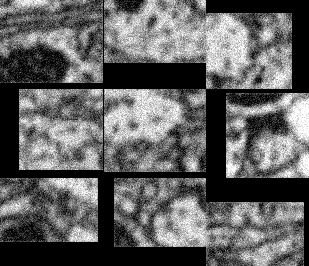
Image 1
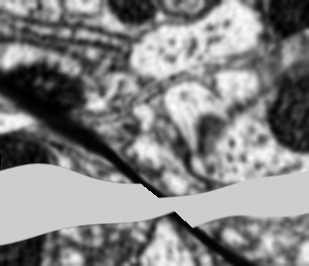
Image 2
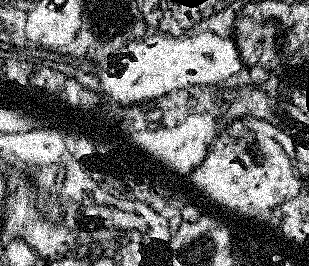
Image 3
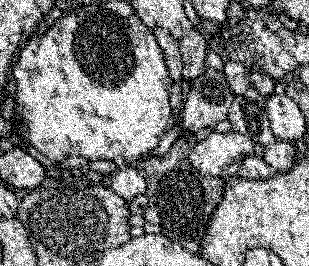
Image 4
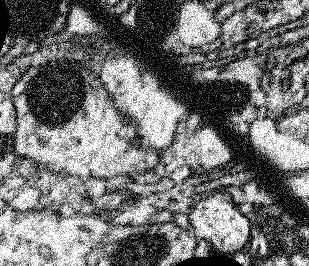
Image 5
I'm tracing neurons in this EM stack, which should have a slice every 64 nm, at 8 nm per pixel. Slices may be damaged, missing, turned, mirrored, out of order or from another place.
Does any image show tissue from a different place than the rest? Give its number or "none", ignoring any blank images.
4

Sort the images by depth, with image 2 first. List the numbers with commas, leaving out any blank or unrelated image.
2, 5, 1, 3

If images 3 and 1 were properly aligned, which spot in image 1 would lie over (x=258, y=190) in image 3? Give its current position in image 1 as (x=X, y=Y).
(x=128, y=34)

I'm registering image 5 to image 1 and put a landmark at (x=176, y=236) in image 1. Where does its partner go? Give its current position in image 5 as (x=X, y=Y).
(x=211, y=232)

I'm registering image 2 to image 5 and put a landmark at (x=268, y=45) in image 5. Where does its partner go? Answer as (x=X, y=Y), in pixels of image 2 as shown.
(x=3, y=32)

